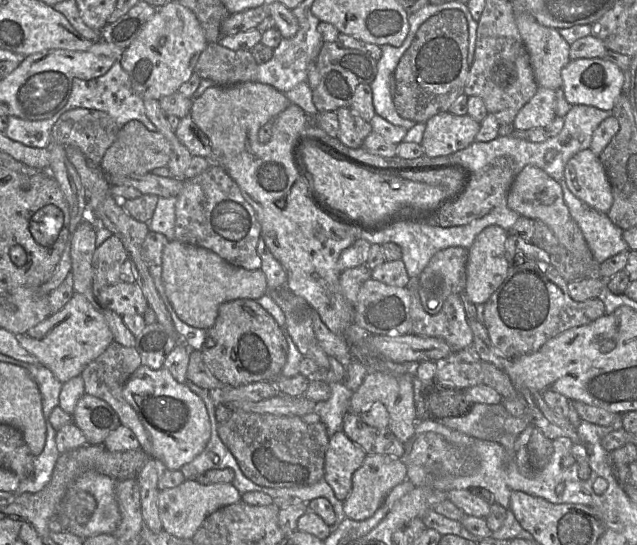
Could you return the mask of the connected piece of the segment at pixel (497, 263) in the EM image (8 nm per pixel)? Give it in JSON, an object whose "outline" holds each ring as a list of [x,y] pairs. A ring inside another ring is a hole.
{"outline":[[[488,226],[468,250],[464,293],[475,305],[487,302],[507,275],[507,236],[508,232],[500,226]]]}

